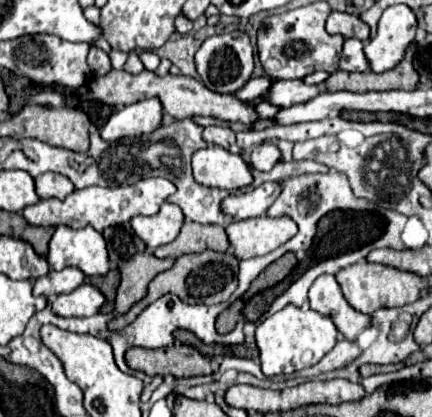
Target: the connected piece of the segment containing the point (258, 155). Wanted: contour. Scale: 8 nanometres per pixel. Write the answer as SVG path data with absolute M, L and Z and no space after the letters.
M262 143L258 147L252 149L252 155L250 155L250 165L258 171L270 171L280 159L280 151L276 145L270 145L270 143Z

